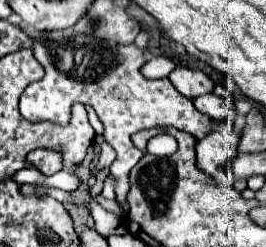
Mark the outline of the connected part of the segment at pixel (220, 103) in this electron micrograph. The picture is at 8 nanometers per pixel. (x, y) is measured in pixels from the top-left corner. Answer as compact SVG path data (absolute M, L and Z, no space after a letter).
M204 94L202 98L194 100L194 106L202 112L202 114L208 114L210 118L214 120L230 120L234 122L234 102L232 100L226 100L226 98L220 98L218 94Z

